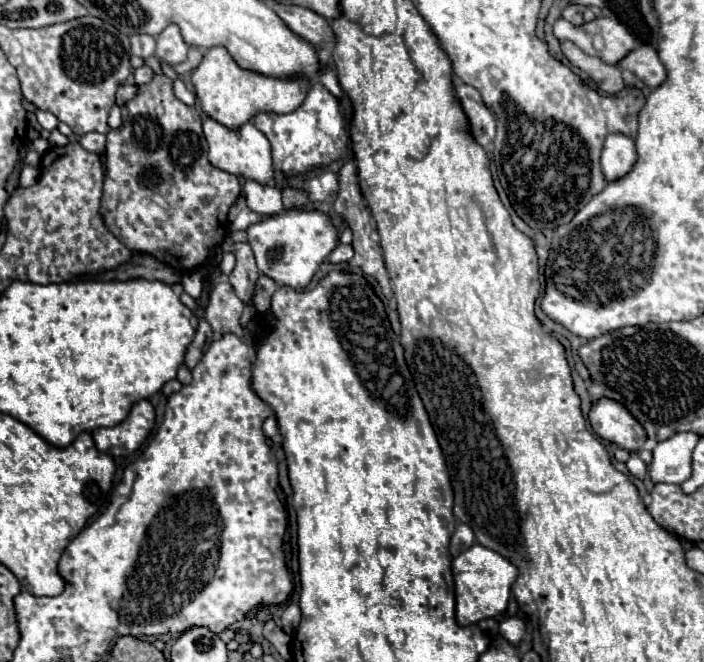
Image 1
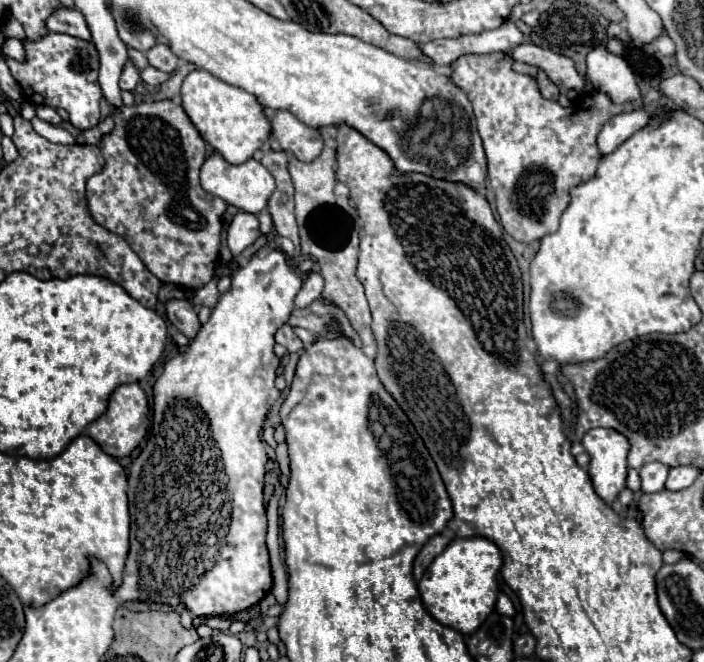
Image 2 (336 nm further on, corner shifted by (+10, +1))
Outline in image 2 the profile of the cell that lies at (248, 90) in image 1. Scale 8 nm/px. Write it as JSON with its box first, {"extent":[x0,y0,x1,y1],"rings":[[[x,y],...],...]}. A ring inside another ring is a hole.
{"extent":[182,69,272,165],"rings":[[[194,69],[186,75],[182,83],[182,107],[200,131],[202,139],[232,165],[240,165],[250,159],[270,137],[272,123],[264,113],[264,105],[252,93],[232,87],[204,69]]]}

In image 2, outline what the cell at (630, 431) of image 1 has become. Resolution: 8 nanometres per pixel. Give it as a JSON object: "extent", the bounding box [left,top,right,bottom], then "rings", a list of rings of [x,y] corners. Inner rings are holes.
{"extent":[582,427,628,505],"rings":[[[596,427],[582,437],[582,445],[592,457],[590,461],[590,477],[594,483],[596,493],[610,505],[614,497],[626,487],[626,473],[628,473],[628,439],[614,431]]]}

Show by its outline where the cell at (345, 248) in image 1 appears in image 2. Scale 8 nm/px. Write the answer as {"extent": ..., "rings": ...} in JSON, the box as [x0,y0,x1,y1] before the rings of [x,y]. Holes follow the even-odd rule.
{"extent":[296,271,324,307],"rings":[[[312,271],[312,273],[308,275],[308,279],[304,281],[300,293],[296,295],[296,307],[306,307],[306,305],[310,305],[314,299],[318,299],[320,293],[322,293],[322,287],[324,287],[322,275],[316,273],[316,271]]]}

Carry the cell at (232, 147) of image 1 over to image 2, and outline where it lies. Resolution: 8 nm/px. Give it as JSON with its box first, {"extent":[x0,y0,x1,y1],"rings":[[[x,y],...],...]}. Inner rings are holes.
{"extent":[200,151,274,213],"rings":[[[216,151],[210,157],[206,157],[204,167],[200,171],[200,183],[208,193],[212,193],[212,195],[224,199],[226,203],[238,207],[240,211],[248,211],[248,213],[260,213],[268,205],[268,199],[274,191],[274,177],[260,161],[248,159],[242,165],[232,165]]]}

